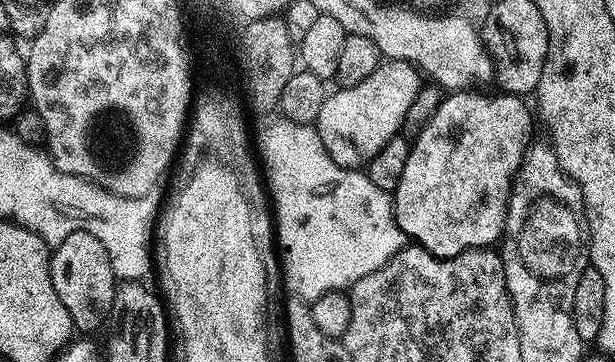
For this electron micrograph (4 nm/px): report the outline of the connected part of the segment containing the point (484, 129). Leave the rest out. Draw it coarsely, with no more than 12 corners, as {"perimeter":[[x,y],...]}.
{"perimeter":[[451,91],[411,141],[395,218],[435,257],[491,247],[533,109]]}

